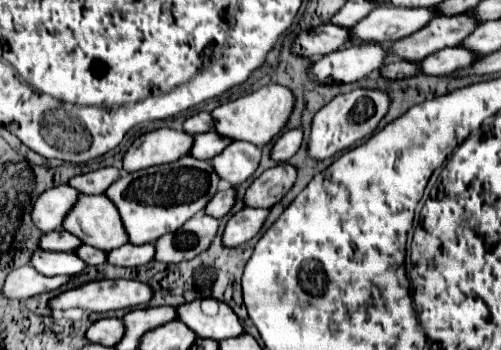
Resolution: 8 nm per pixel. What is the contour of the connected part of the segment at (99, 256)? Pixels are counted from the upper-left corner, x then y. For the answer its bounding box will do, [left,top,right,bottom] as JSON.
[76,246,106,266]

